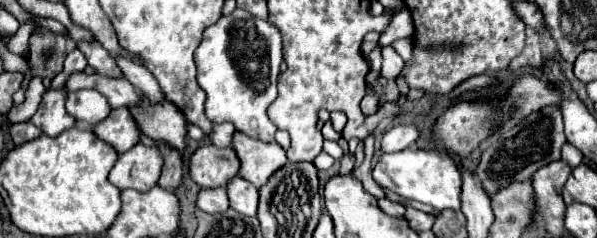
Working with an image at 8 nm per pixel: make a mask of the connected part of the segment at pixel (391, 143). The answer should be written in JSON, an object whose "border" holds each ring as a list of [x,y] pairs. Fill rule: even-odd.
{"border":[[[401,124],[387,130],[381,138],[381,150],[383,152],[401,152],[409,146],[413,146],[419,138],[419,130],[415,124]]]}

